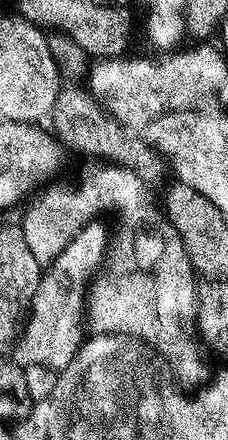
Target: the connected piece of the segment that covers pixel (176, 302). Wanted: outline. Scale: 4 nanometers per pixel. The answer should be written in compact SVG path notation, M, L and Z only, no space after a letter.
M104 164L100 168L92 171L75 190L52 184L33 199L35 202L27 208L26 215L20 219L28 249L32 251L32 256L36 256L39 266L45 268L56 256L60 256L60 252L64 252L64 248L75 238L79 230L102 216L98 214L118 214L118 227L112 230L112 237L104 251L104 261L93 275L84 298L85 321L89 329L91 326L94 334L123 334L129 338L139 338L161 359L167 371L179 383L183 382L181 383L183 387L201 387L211 377L212 370L206 367L206 362L198 351L199 343L193 342L193 338L196 338L194 329L198 291L194 265L190 263L190 254L186 250L181 229L169 222L171 219L164 210L162 215L161 208L154 203L154 198L146 187L149 185L139 178L136 172L113 164Z

